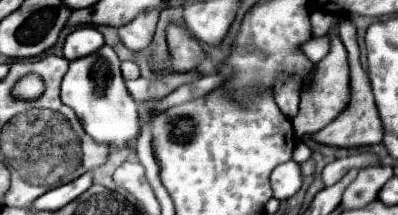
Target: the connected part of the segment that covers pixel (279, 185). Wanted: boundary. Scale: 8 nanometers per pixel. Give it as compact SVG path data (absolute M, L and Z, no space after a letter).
M287 161L275 167L271 173L273 197L277 199L293 197L301 189L301 185L303 185L303 175L301 175L301 167L295 161Z

